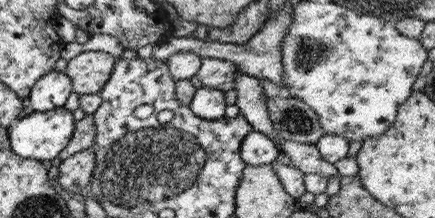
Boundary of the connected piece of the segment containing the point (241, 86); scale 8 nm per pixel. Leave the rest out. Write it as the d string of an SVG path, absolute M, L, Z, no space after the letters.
M238 73L234 79L234 89L237 91L234 105L239 108L239 114L250 123L252 131L278 139L280 135L267 115L266 96L258 79Z

